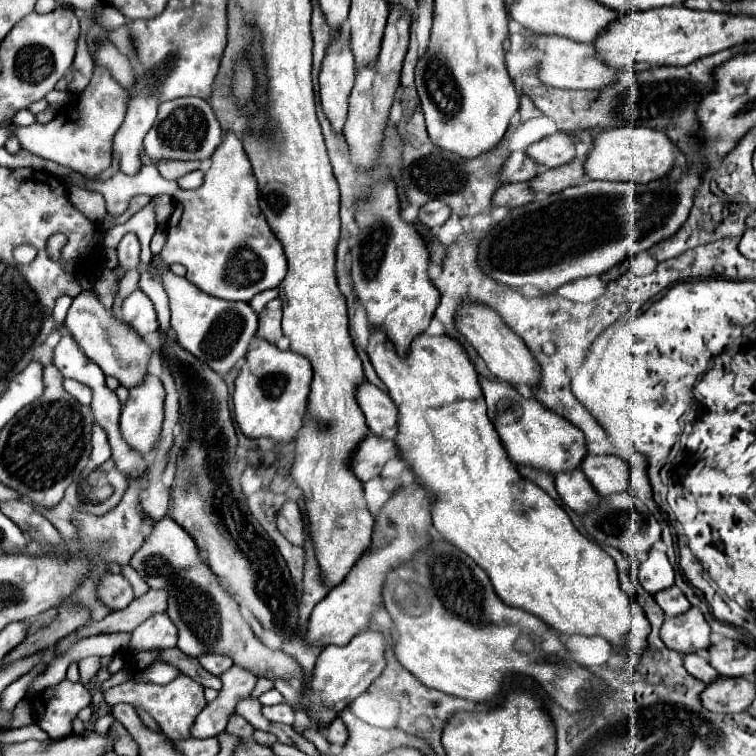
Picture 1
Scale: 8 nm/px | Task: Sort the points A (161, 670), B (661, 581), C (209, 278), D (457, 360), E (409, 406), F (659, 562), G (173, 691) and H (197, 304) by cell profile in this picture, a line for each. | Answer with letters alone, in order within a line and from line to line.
A
B F
C
D E
G
H

